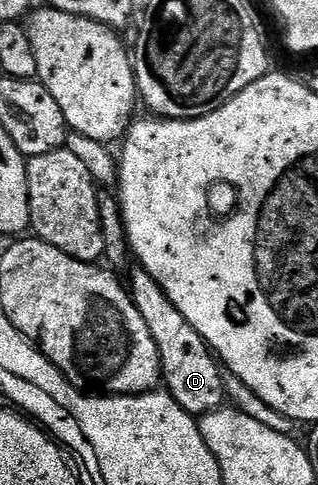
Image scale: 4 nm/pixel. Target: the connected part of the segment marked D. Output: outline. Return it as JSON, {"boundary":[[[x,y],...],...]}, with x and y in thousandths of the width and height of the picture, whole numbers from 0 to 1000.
{"boundary":[[[440,546],[421,548],[409,567],[415,579],[406,581],[406,596],[418,621],[459,660],[500,724],[516,800],[569,833],[575,847],[604,852],[623,864],[698,841],[711,833],[708,786],[695,779],[701,761],[657,709],[635,699],[626,682],[613,682],[613,674],[601,674],[601,666],[588,666],[538,616],[525,616],[513,592],[459,555]]]}

